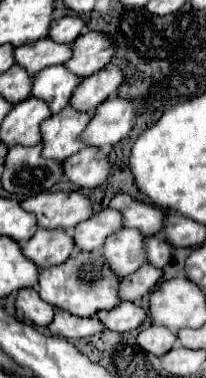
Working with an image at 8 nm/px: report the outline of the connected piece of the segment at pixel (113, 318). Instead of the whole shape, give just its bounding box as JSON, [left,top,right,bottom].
[94,302,146,332]

